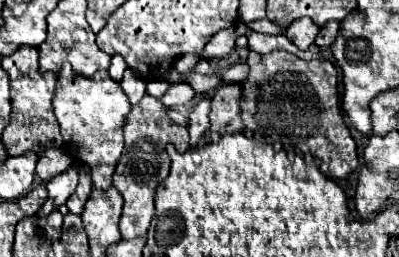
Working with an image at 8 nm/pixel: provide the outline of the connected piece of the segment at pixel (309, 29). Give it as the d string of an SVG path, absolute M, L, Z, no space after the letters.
M301 17L285 29L285 35L303 51L309 49L309 45L313 45L317 33L319 33L319 27L309 17Z

